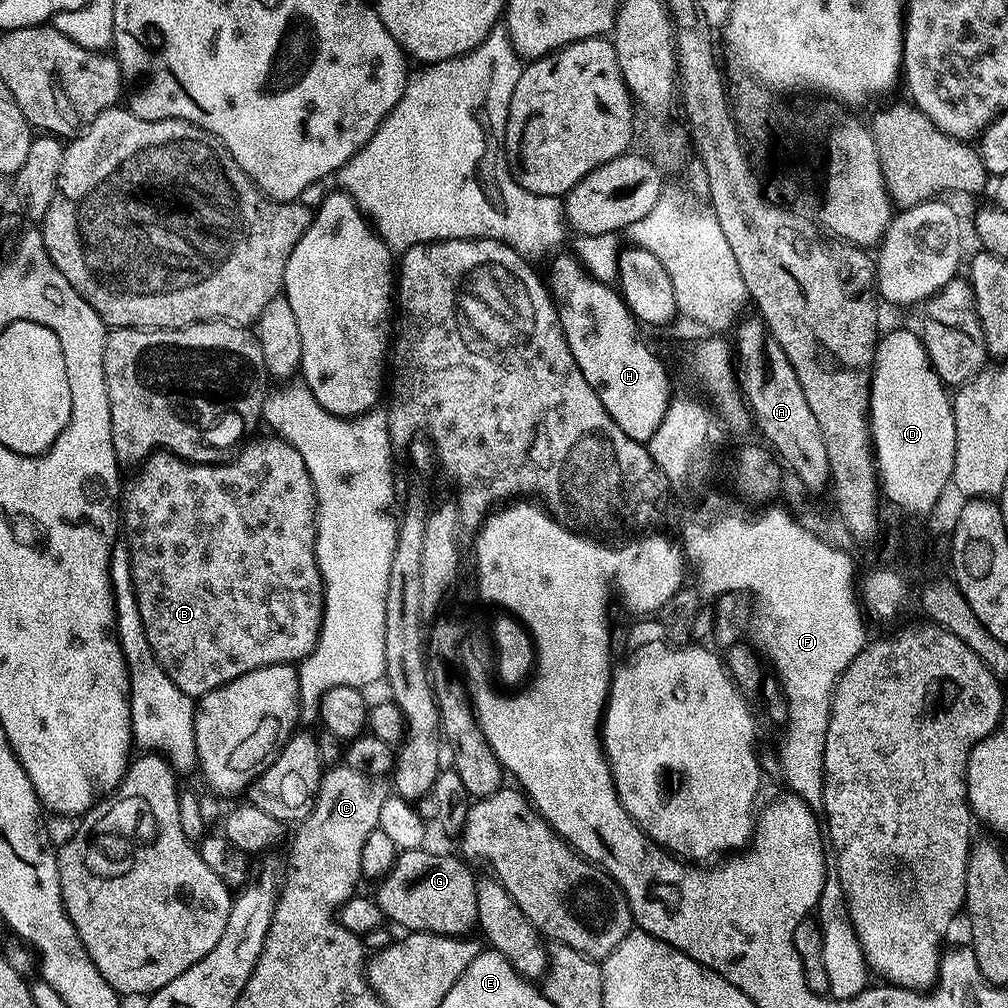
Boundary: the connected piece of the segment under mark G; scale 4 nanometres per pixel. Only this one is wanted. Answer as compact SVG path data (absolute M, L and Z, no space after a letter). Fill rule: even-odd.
M427 847L400 852L391 870L379 877L374 899L385 921L393 920L408 932L433 932L443 936L468 936L477 927L477 877L472 877L469 865L454 856L439 856L427 852Z

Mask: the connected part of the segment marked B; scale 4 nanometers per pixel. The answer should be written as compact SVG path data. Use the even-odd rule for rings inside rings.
M253 439L245 443L227 464L191 464L171 452L154 452L139 465L137 472L140 473L133 478L129 488L127 485L122 496L122 532L128 535L126 547L132 560L132 585L136 591L138 614L142 614L144 633L154 650L156 661L162 670L166 670L174 686L193 698L205 696L210 690L229 684L234 678L255 668L299 662L310 655L320 637L320 624L324 621L324 583L316 561L314 482L306 470L306 462L302 462L302 454L284 440L271 439Z

